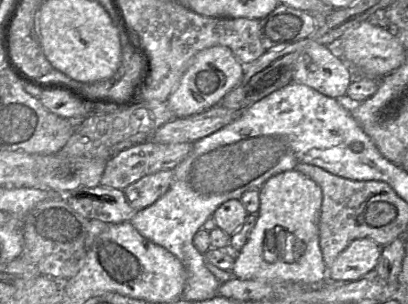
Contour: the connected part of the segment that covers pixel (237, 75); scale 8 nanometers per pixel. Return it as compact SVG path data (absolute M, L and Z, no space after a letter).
M212 46L198 52L191 61L188 69L180 79L178 87L171 93L167 103L174 117L183 118L194 114L202 113L220 104L223 97L236 87L243 77L243 69L239 60L232 51L225 46Z

